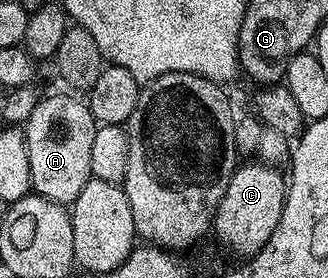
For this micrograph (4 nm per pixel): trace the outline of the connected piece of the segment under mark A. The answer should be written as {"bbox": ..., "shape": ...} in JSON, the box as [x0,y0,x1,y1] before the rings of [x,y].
{"bbox":[23,95,99,206],"shape":[[[45,95],[38,99],[23,124],[33,179],[31,188],[36,195],[62,206],[72,205],[79,198],[83,186],[91,179],[91,142],[95,142],[98,127],[99,121],[91,114],[84,99]]]}

